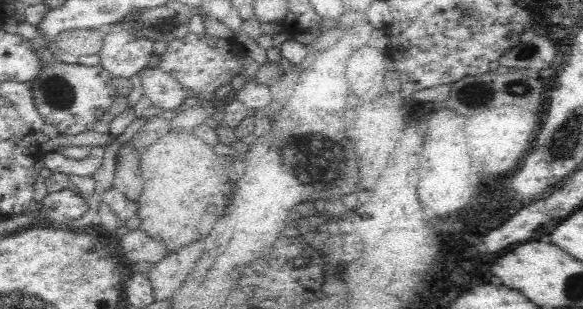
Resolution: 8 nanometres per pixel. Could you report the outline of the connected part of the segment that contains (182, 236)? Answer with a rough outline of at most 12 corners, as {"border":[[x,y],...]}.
{"border":[[210,142],[142,150],[139,229],[169,253],[205,237],[233,185]]}

